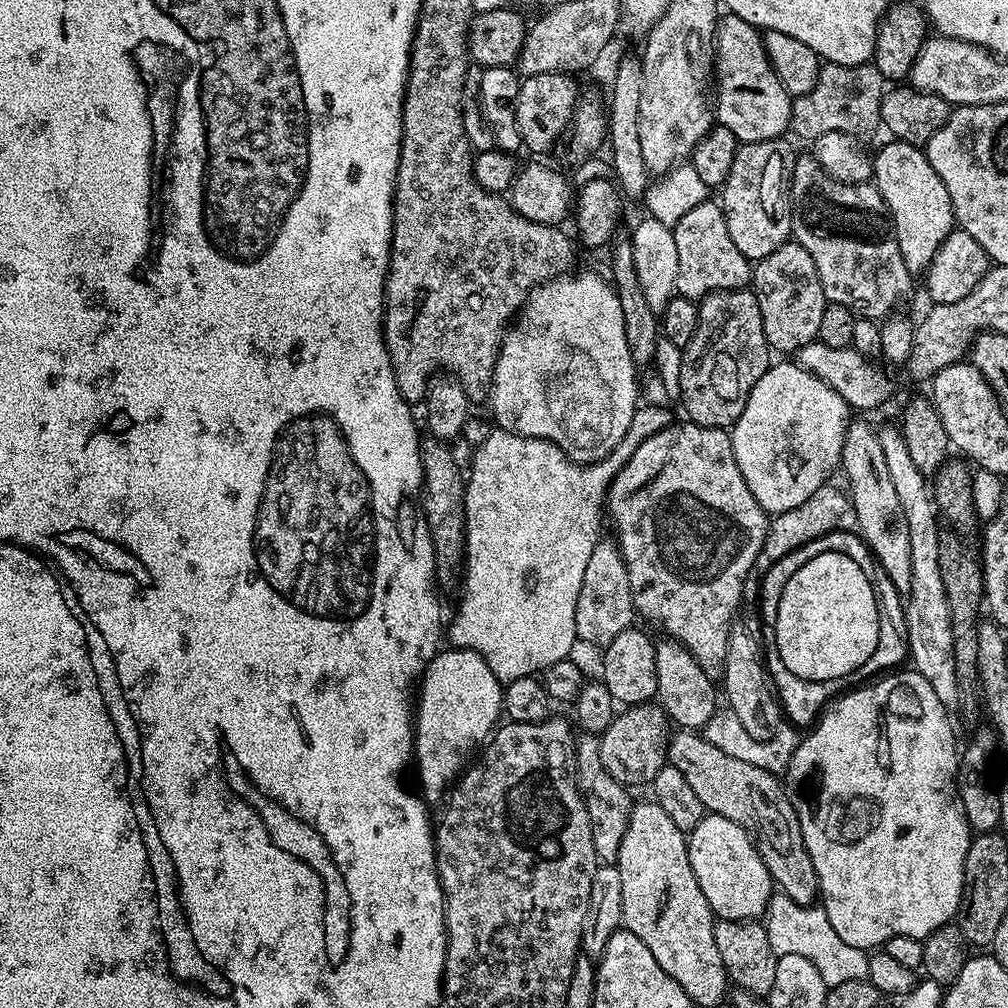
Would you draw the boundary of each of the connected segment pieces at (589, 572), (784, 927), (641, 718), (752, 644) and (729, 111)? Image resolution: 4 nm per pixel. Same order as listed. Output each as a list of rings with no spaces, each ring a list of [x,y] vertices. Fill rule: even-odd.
[[[601,538],[594,546],[594,554],[586,565],[586,575],[582,577],[582,590],[578,590],[578,602],[574,610],[576,634],[588,644],[607,646],[622,634],[622,630],[633,627],[637,619],[636,607],[632,601],[630,578],[626,574],[626,564],[616,545],[615,539]]]
[[[783,894],[773,895],[766,913],[766,927],[770,946],[777,954],[793,952],[808,956],[814,966],[824,972],[824,980],[830,986],[841,984],[847,980],[863,980],[866,976],[866,952],[863,948],[852,948],[844,944],[842,938],[834,934],[834,926],[830,926],[830,918],[826,918],[823,907],[799,904]],[[828,948],[837,948],[840,953],[836,957],[828,956]],[[836,967],[833,972],[828,968]]]
[[[659,703],[634,704],[625,707],[610,722],[605,732],[599,733],[600,757],[606,774],[619,784],[647,785],[662,770],[668,759],[668,742],[670,739],[670,721]]]
[[[736,630],[728,639],[726,658],[722,665],[722,692],[728,698],[728,707],[735,712],[740,724],[749,731],[756,740],[768,740],[776,729],[783,725],[783,708],[776,697],[776,687],[764,662],[763,647],[751,631]]]
[[[721,15],[714,41],[714,116],[719,127],[730,130],[730,134],[734,134],[740,144],[781,139],[792,123],[792,101],[793,97],[789,96],[778,74],[774,74],[770,66],[761,29],[737,16]]]

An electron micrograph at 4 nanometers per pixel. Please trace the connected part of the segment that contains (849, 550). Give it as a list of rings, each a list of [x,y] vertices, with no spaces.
[[[831,532],[822,538],[814,538],[814,542],[806,542],[802,546],[798,546],[798,550],[790,550],[790,554],[786,554],[786,558],[778,558],[778,562],[774,562],[774,566],[770,566],[770,570],[766,570],[766,574],[760,577],[758,611],[761,621],[768,626],[775,625],[778,618],[778,602],[782,602],[782,590],[786,586],[786,582],[790,582],[790,578],[794,578],[794,574],[798,574],[798,570],[802,570],[802,566],[806,566],[806,562],[810,562],[810,558],[818,558],[818,554],[827,552],[846,554],[854,562],[858,562],[859,568],[866,574],[866,578],[876,591],[876,602],[880,606],[878,610],[878,622],[880,623],[878,646],[874,650],[874,654],[870,654],[870,658],[866,658],[866,662],[862,662],[862,666],[854,674],[855,679],[860,679],[860,682],[868,682],[889,670],[899,669],[903,665],[900,663],[903,660],[905,663],[908,656],[908,637],[904,630],[905,605],[902,603],[902,594],[894,586],[894,582],[890,582],[886,570],[882,570],[882,566],[876,563],[876,557],[872,555],[868,545],[857,533]]]

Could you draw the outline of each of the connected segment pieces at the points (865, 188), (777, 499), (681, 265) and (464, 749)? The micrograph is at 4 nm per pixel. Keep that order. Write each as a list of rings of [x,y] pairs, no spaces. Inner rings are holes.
[[[800,154],[797,155],[796,165],[790,174],[790,203],[792,206],[791,239],[800,244],[806,250],[806,254],[810,254],[810,258],[814,258],[814,266],[818,266],[818,278],[822,282],[822,290],[824,291],[824,297],[828,299],[828,303],[846,306],[846,310],[850,310],[861,320],[880,322],[893,315],[897,311],[896,303],[911,290],[914,276],[913,273],[908,271],[906,262],[902,262],[902,250],[898,250],[898,238],[896,232],[892,229],[892,217],[889,216],[886,202],[882,198],[882,194],[877,190],[875,183],[843,184],[824,171],[824,167],[816,161],[815,155],[803,156],[803,154]]]
[[[795,362],[773,363],[768,367],[766,374],[758,378],[754,390],[750,390],[746,410],[742,410],[738,422],[730,429],[738,470],[746,486],[750,486],[750,494],[754,494],[765,512],[775,514],[794,510],[794,506],[806,502],[806,498],[810,498],[814,490],[829,483],[831,476],[828,475],[835,468],[837,471],[841,467],[840,455],[844,449],[844,435],[848,433],[849,423],[848,404],[820,378]]]
[[[709,198],[684,214],[673,227],[674,242],[678,245],[678,278],[676,290],[687,300],[697,302],[712,292],[728,292],[732,288],[748,288],[752,279],[753,265],[734,246],[730,230],[726,230],[724,209],[715,199]]]
[[[449,647],[448,652],[444,651],[437,651],[436,657],[425,668],[418,681],[418,699],[414,704],[414,768],[416,764],[416,772],[420,775],[419,791],[428,802],[449,791],[453,781],[465,771],[468,755],[472,751],[475,753],[491,737],[504,711],[504,689],[484,659],[469,648]]]

